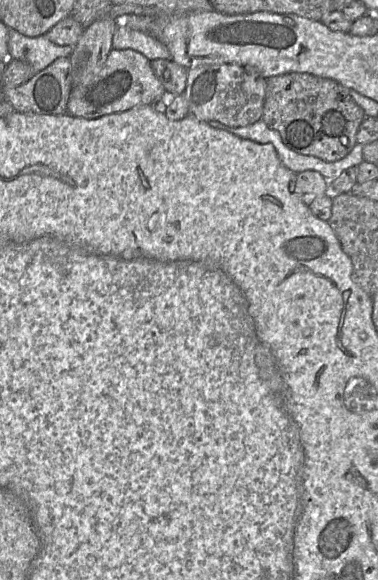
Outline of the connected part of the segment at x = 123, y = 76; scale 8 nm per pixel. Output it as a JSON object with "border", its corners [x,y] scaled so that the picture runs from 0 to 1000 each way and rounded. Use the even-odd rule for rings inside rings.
{"border":[[[299,84],[259,126],[238,138],[193,148],[177,197],[206,203],[257,205],[362,183],[397,181],[407,172],[423,171],[434,159],[437,152],[386,97],[352,84]]]}

